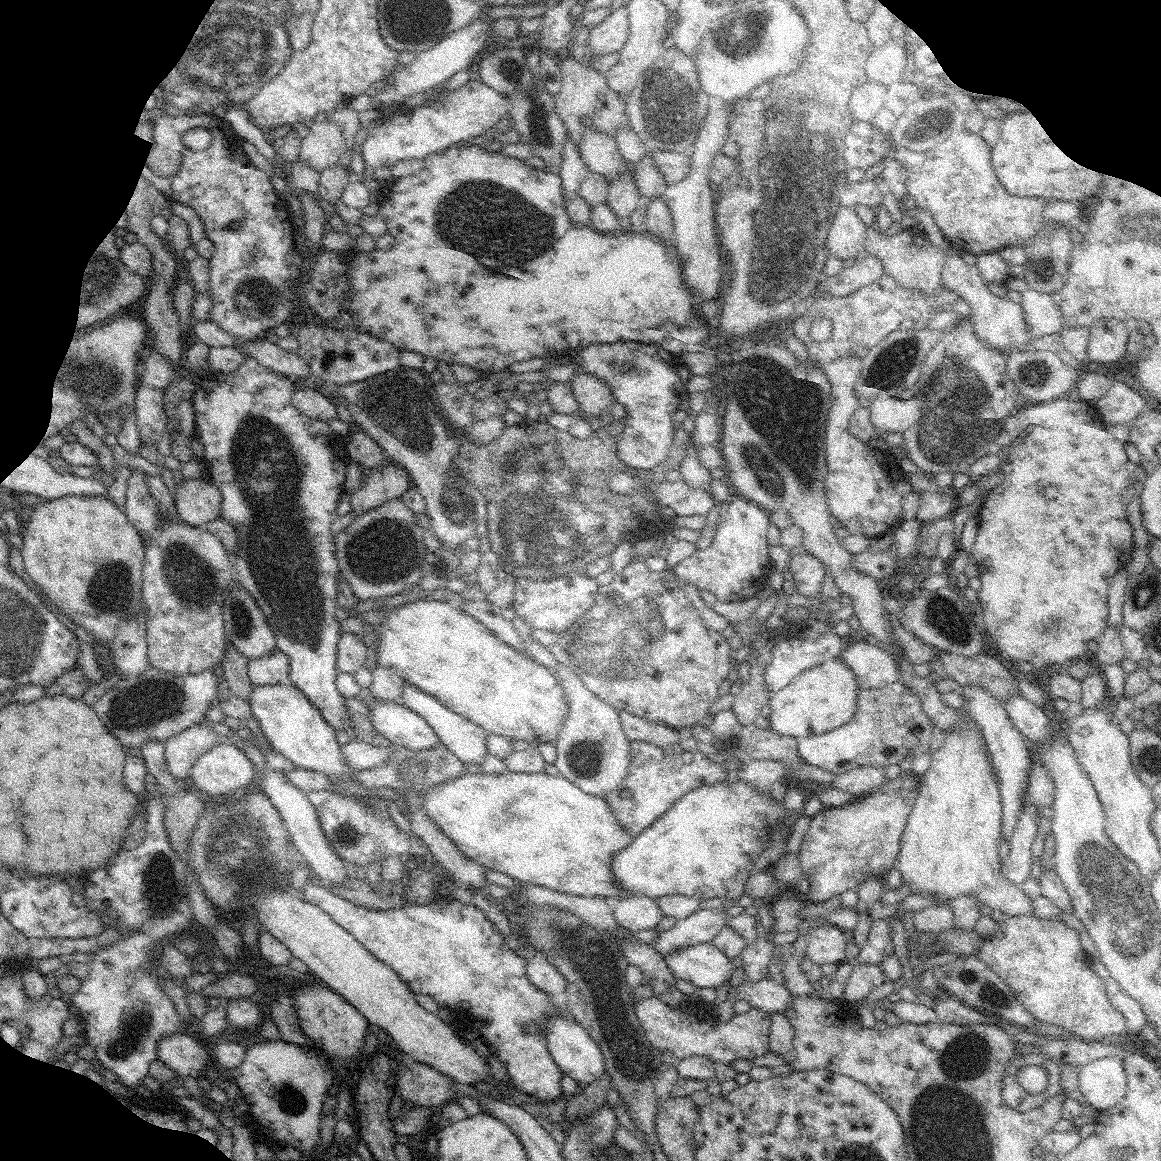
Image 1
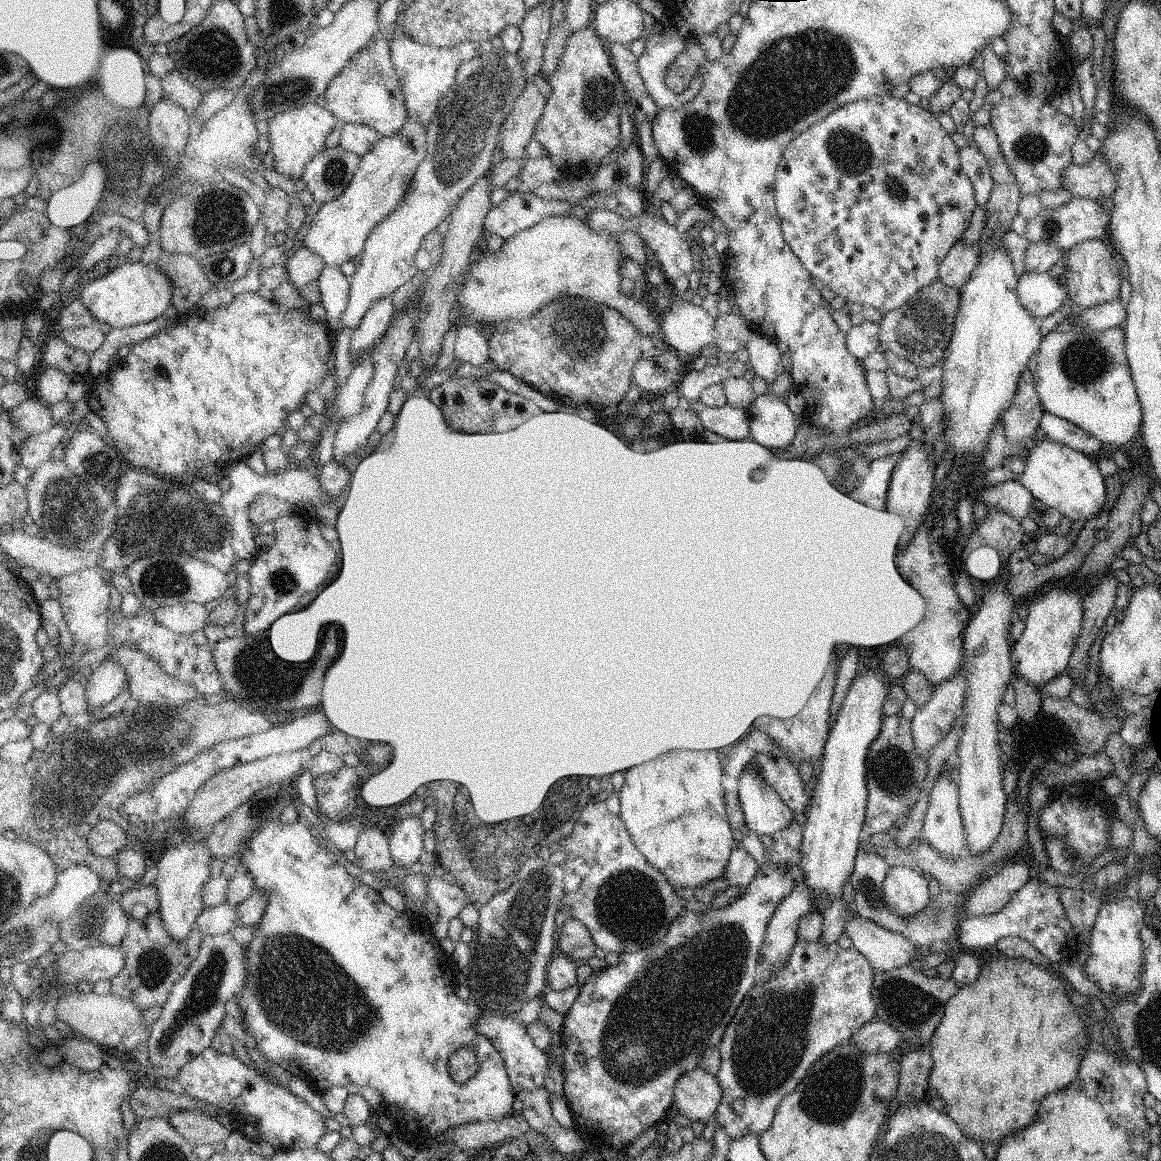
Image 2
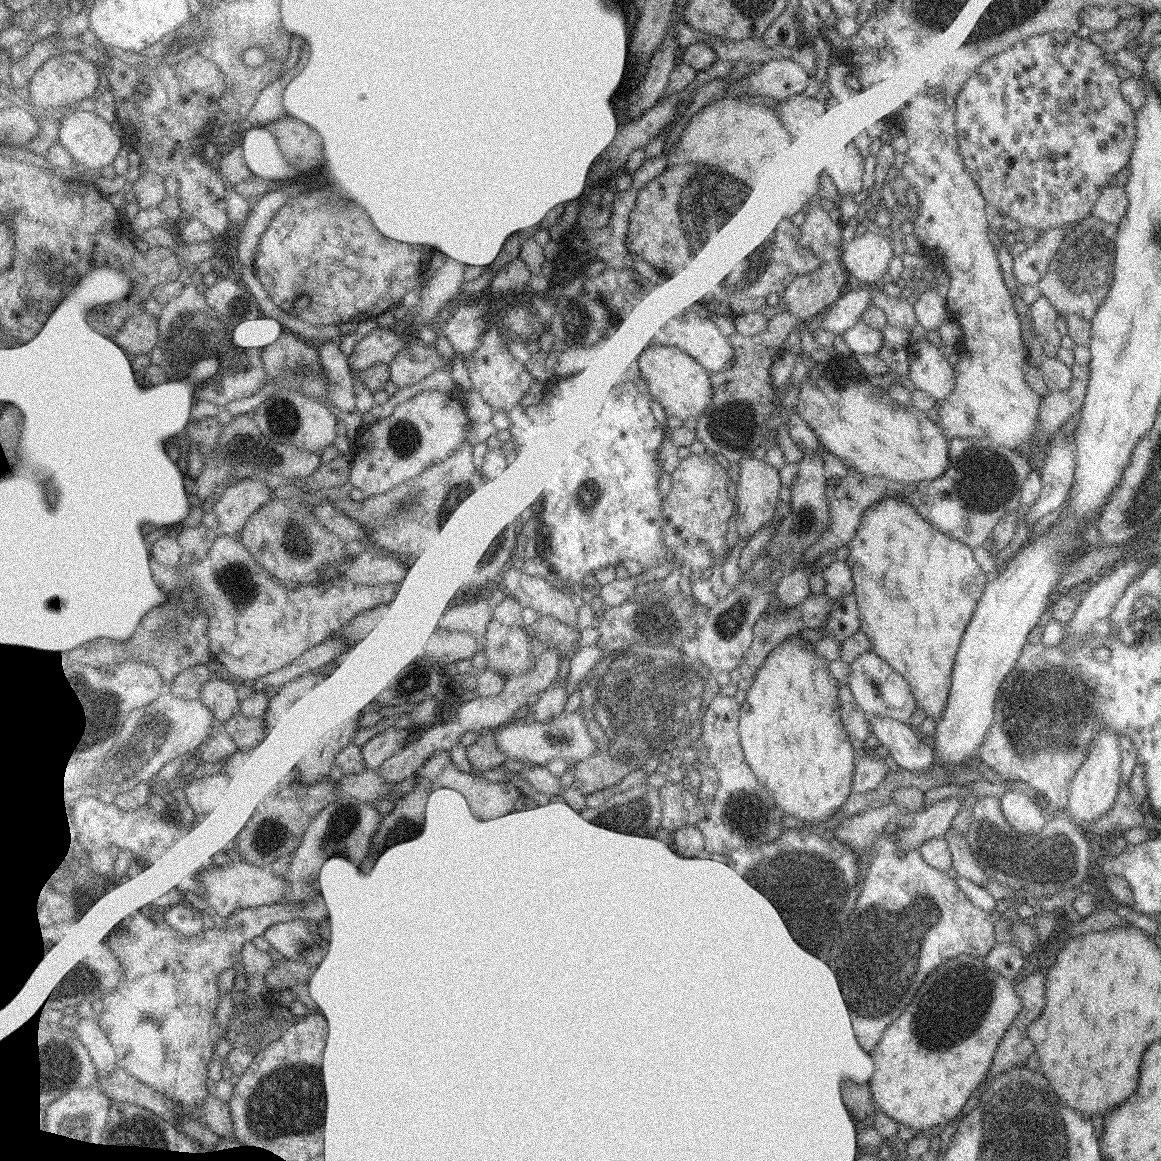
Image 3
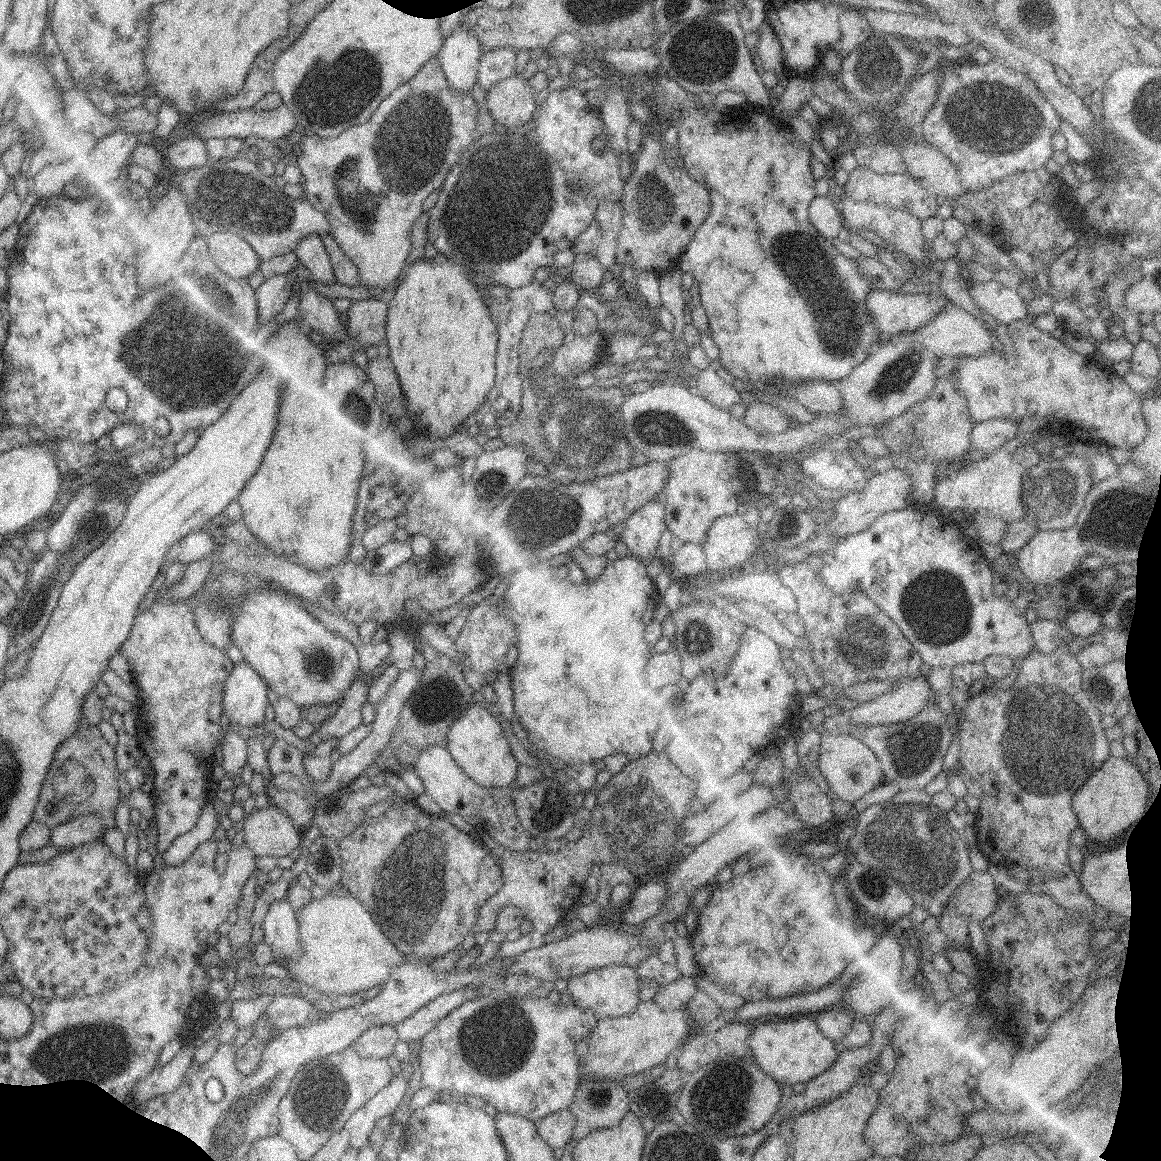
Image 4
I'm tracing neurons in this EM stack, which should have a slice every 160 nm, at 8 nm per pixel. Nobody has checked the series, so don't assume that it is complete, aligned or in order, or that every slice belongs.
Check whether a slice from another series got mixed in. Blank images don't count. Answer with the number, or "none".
none

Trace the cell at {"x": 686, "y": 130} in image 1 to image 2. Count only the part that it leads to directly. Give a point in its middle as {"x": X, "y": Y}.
{"x": 102, "y": 921}

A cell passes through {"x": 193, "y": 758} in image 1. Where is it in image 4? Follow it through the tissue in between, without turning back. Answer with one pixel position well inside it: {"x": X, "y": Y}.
{"x": 311, "y": 251}

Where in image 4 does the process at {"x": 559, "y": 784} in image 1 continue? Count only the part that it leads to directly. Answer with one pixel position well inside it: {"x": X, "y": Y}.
{"x": 300, "y": 504}

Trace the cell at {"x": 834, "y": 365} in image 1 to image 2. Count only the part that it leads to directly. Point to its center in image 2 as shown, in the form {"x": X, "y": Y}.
{"x": 185, "y": 618}

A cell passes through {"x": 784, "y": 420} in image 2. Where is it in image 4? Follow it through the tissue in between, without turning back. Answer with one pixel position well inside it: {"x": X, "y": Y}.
{"x": 245, "y": 698}

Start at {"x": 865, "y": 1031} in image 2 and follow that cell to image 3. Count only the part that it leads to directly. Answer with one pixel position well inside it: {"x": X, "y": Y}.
{"x": 1005, "y": 960}

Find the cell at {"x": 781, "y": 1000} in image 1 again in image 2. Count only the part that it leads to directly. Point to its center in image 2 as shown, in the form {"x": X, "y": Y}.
{"x": 764, "y": 357}

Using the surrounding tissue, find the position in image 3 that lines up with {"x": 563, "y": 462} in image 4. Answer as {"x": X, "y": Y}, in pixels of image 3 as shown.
{"x": 655, "y": 675}

